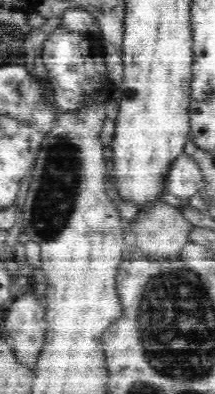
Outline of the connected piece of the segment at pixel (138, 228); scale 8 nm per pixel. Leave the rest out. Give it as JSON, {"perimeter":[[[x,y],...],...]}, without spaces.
{"perimeter":[[[159,202],[152,205],[152,210],[140,222],[133,224],[132,232],[136,234],[136,249],[143,253],[143,256],[150,259],[167,259],[178,256],[186,244],[193,242],[194,228],[192,221],[184,215],[183,209]]]}

